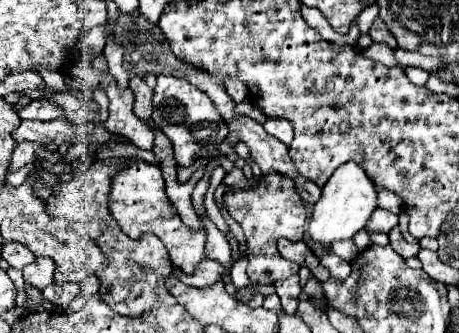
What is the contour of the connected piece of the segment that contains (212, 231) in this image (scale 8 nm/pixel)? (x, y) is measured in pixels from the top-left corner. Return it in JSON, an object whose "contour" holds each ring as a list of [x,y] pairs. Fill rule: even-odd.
{"contour":[[[205,217],[201,219],[201,223],[205,225],[205,231],[207,231],[207,259],[213,259],[213,261],[219,261],[223,265],[231,265],[231,247],[229,247],[229,241],[227,237],[211,225],[211,219]]]}

